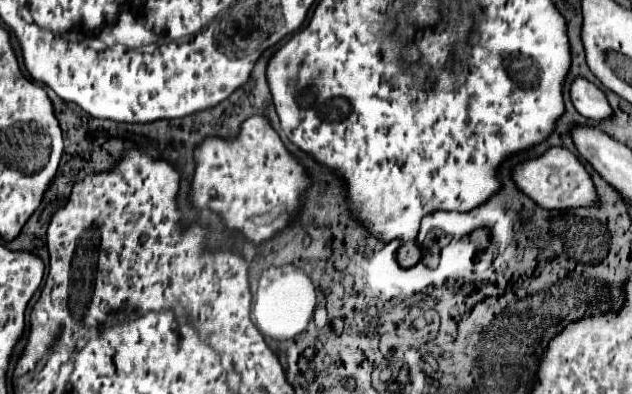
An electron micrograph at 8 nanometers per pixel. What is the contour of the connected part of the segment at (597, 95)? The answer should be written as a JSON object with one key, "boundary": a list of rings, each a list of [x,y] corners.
{"boundary":[[[574,79],[570,87],[570,97],[572,97],[576,111],[590,121],[600,123],[614,115],[606,95],[586,79]]]}

